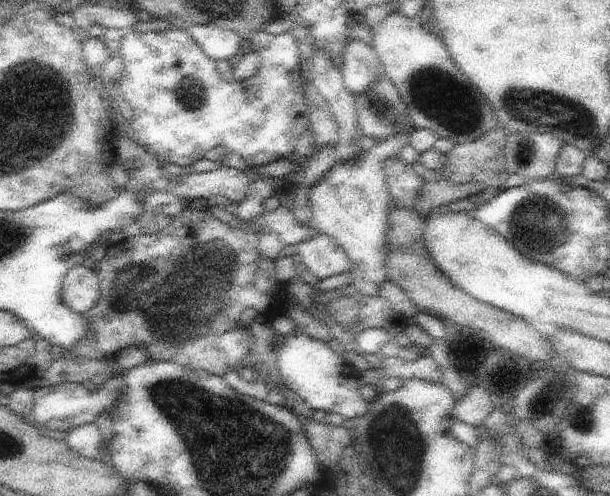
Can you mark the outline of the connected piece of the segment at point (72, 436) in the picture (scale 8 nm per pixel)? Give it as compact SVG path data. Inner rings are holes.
M83 424L79 428L73 428L67 438L67 446L71 446L77 454L89 458L89 460L99 460L105 458L105 446L103 446L103 434L99 432L97 424Z

